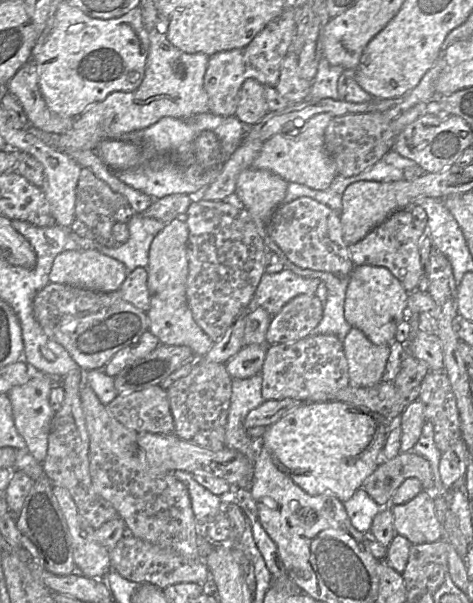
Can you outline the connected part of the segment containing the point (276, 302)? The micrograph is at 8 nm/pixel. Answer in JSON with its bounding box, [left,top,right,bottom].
[253,269,320,317]

